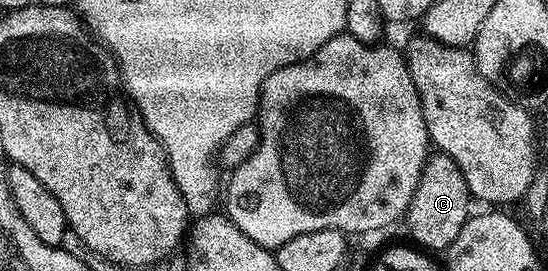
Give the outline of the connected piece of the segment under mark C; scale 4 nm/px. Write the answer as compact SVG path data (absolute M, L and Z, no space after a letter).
M429 154L406 212L408 231L413 239L411 242L417 248L427 249L429 252L447 252L454 237L462 233L462 225L470 218L468 203L470 204L470 196L466 181L462 177L462 169L458 169L458 165L449 155Z

